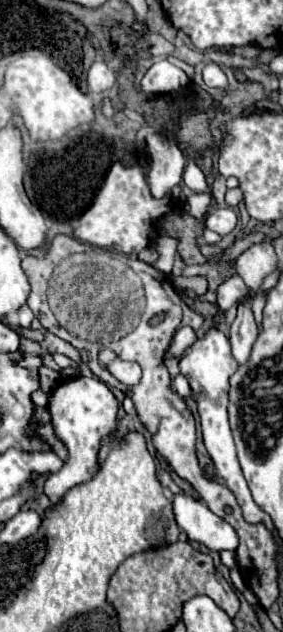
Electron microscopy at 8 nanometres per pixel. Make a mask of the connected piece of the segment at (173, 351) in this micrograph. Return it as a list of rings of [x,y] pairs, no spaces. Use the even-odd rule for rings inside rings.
[[[181,327],[181,329],[175,331],[173,341],[171,341],[171,347],[167,349],[167,355],[169,355],[171,359],[179,359],[179,357],[183,355],[183,351],[189,349],[195,341],[197,341],[195,331],[193,331],[191,327]]]

